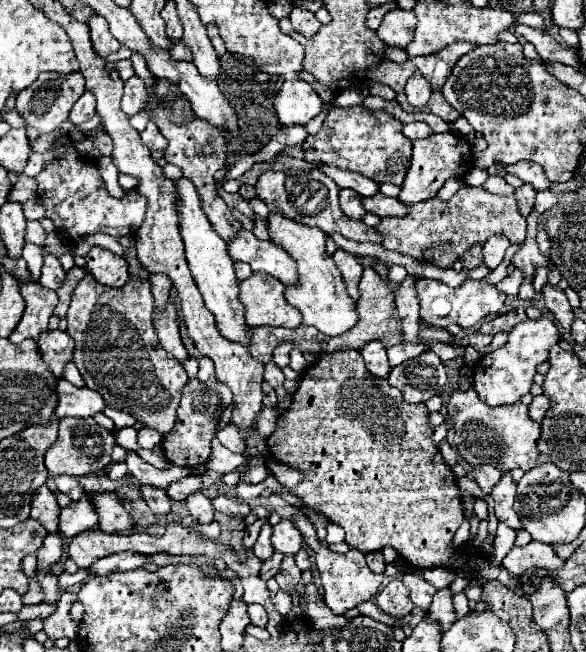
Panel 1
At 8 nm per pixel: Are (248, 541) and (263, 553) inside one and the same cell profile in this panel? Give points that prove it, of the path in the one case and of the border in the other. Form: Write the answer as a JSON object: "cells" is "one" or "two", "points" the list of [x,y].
{"cells":"two","points":[[253,549],[257,539],[259,539],[263,523],[269,521]]}

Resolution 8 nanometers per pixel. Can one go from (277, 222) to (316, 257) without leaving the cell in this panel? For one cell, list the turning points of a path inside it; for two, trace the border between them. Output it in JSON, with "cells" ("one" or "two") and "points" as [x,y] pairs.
{"cells":"one","points":[[282,233]]}

